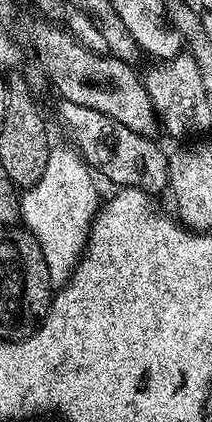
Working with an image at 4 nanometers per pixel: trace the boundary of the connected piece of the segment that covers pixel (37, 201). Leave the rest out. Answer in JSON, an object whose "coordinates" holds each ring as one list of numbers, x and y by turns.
{"coordinates":[[52,148,48,152,41,179,37,179,37,183,22,194,19,203,22,224,37,239,41,255,45,255,45,267,49,267,49,279,55,287,66,285,71,278,72,269,83,256,87,233,101,204,92,170,84,164,74,148,66,148]]}

